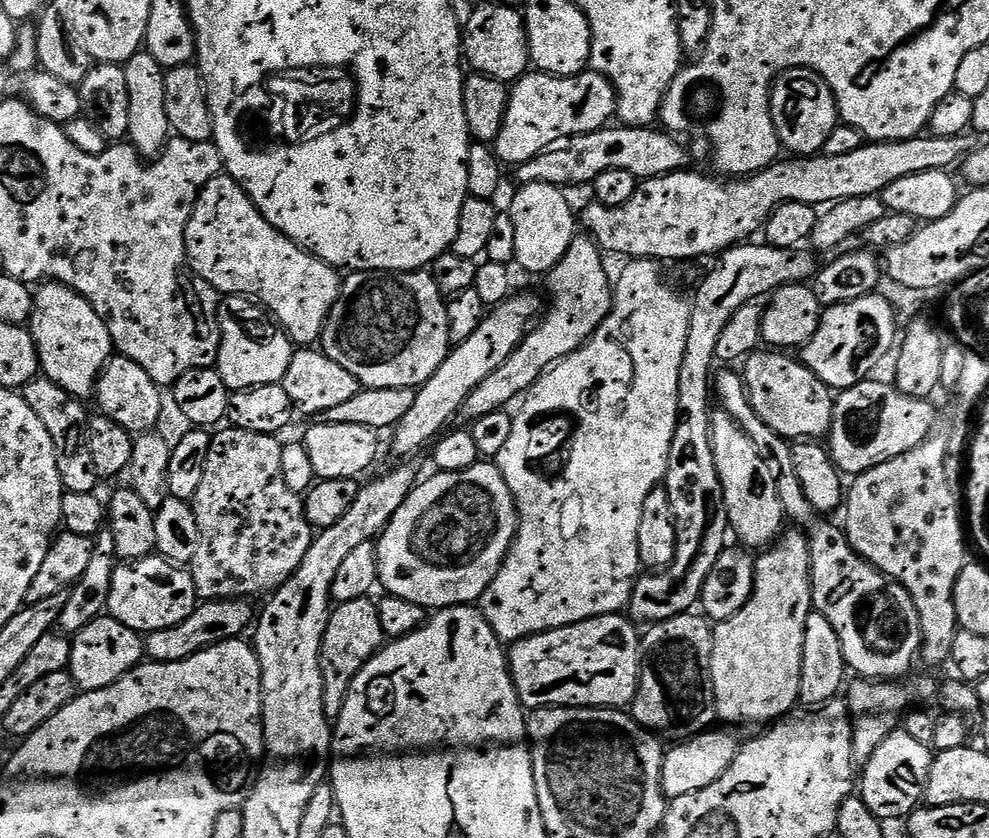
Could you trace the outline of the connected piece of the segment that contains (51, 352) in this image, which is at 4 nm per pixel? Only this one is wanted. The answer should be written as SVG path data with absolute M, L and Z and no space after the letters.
M44 282L35 289L36 309L32 311L30 331L36 343L43 375L50 377L62 390L77 398L95 393L104 367L114 355L110 330L85 296L79 296L65 284Z

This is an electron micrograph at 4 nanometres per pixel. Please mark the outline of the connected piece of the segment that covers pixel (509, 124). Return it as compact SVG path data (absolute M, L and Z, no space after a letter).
M532 70L511 85L506 118L494 151L501 165L519 166L542 154L552 142L598 130L615 116L616 87L602 74L585 70L577 76L550 76Z

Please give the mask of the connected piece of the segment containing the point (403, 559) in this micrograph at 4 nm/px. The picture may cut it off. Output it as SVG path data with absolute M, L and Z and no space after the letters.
M477 462L461 472L437 471L429 480L421 479L398 506L398 514L378 537L379 583L389 596L414 602L426 610L472 606L494 582L502 562L516 541L516 503L492 462Z

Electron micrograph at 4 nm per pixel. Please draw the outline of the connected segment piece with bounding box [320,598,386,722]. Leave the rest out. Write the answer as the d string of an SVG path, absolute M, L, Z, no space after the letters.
M365 598L354 602L342 602L336 604L332 609L326 634L322 638L322 650L320 651L320 665L322 666L322 686L324 687L324 713L329 721L334 722L340 716L340 711L344 705L345 698L348 697L350 686L354 682L356 675L370 662L370 658L375 656L386 643L386 637L382 628L382 621L378 618L378 604L375 599Z

